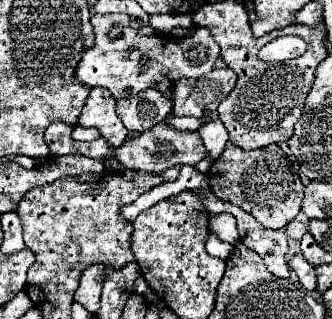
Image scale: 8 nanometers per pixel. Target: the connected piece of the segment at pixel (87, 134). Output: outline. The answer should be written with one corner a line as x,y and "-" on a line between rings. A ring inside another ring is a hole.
77,125
73,129
73,139
77,139
77,141
93,141
93,139
99,139
99,133
97,133
97,129
83,129
81,125

